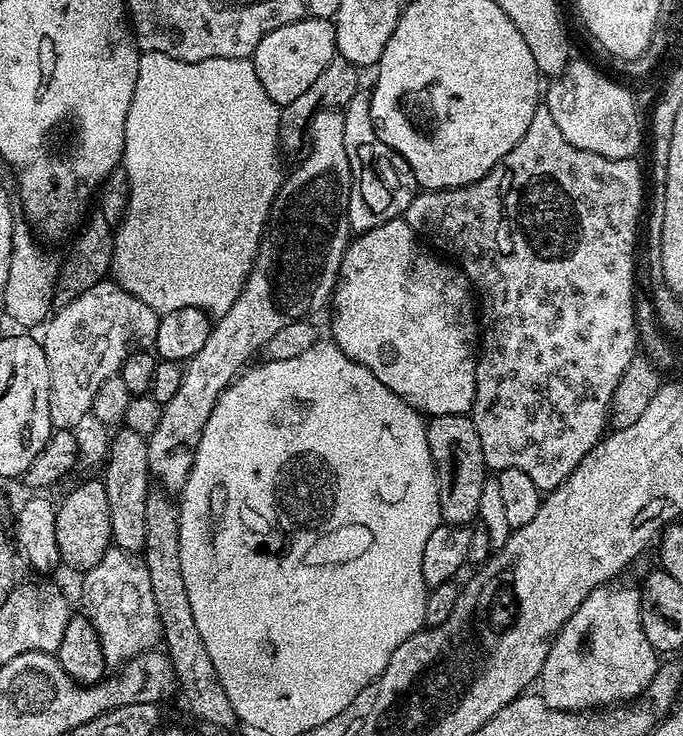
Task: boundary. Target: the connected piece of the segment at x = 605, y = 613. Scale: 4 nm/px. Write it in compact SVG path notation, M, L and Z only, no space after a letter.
M605 586L595 588L582 602L582 606L578 606L578 610L574 610L567 622L562 626L562 630L556 635L556 641L552 644L550 654L546 658L546 662L540 671L538 681L539 695L543 696L545 702L551 708L558 710L566 710L567 712L579 712L581 710L591 710L601 706L611 706L621 702L627 702L635 698L642 690L646 690L646 686L650 682L650 678L654 678L658 667L658 653L655 648L650 646L650 638L646 638L646 630L642 630L642 618L640 617L640 594L634 587L632 588L612 588L616 586Z

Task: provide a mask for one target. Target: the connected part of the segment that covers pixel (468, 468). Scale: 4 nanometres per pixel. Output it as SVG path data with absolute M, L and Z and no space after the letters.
M468 414L433 416L427 421L427 425L428 445L436 467L441 521L445 524L471 525L478 517L478 501L482 498L482 486L486 475L478 430Z

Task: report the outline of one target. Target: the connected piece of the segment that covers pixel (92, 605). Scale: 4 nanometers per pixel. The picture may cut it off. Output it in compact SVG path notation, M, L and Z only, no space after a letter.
M113 546L98 566L83 573L81 580L84 580L80 584L80 604L84 607L81 609L98 634L105 665L125 664L138 654L153 651L161 643L161 626L151 594L150 574L139 555Z

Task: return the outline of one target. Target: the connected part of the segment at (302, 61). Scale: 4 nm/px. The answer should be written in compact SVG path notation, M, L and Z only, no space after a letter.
M309 16L306 20L294 20L286 26L278 26L278 30L270 30L270 34L266 34L262 42L258 42L250 59L258 74L258 82L262 82L262 90L275 104L283 106L300 97L318 79L318 74L326 70L326 66L335 55L337 55L335 23L328 18Z

